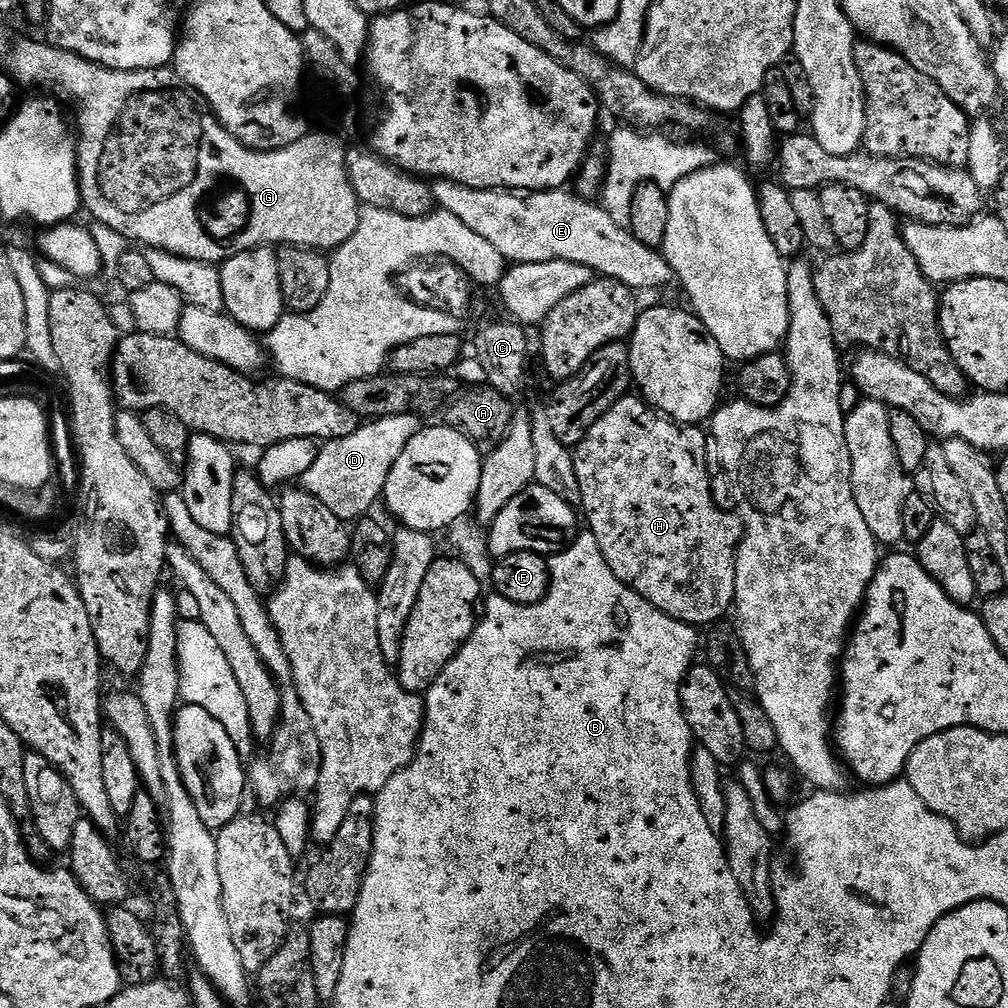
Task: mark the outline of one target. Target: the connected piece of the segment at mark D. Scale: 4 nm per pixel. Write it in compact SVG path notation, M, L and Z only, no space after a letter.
M411 414L387 416L381 420L361 423L350 438L329 440L319 449L314 464L302 477L302 488L321 499L342 521L355 522L368 512L384 494L386 478L398 462L398 454L406 450L410 438L422 427L421 417Z

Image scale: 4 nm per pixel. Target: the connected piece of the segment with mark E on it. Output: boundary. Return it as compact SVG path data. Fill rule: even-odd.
M437 179L432 199L443 211L470 226L512 264L537 264L551 260L578 262L594 274L617 280L640 292L652 292L673 283L672 267L663 251L638 242L627 228L620 228L599 203L589 202L572 190L545 190L521 194L516 190L467 188L452 180Z

